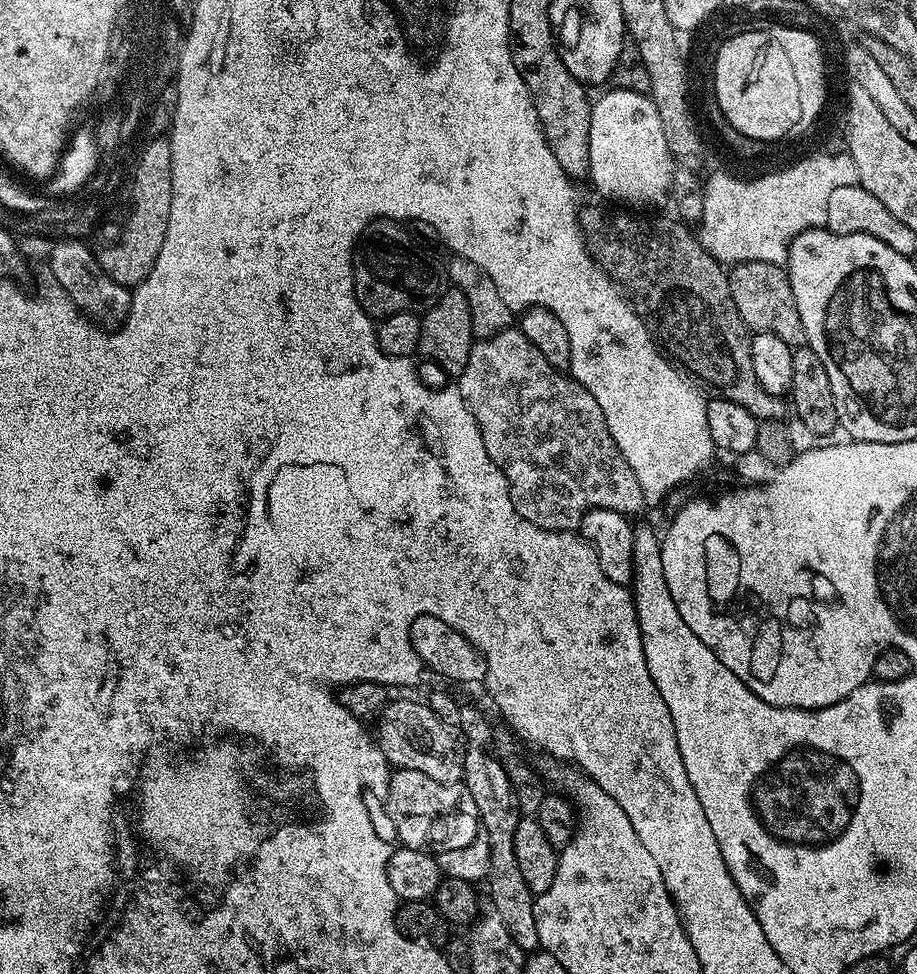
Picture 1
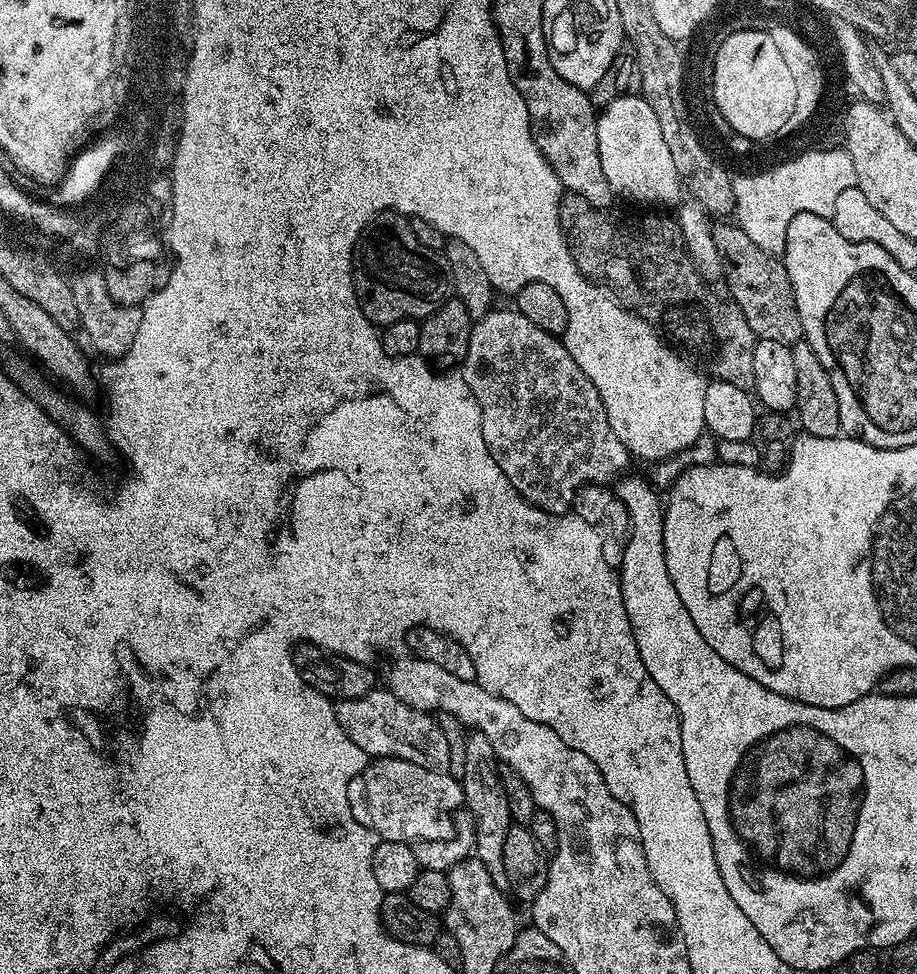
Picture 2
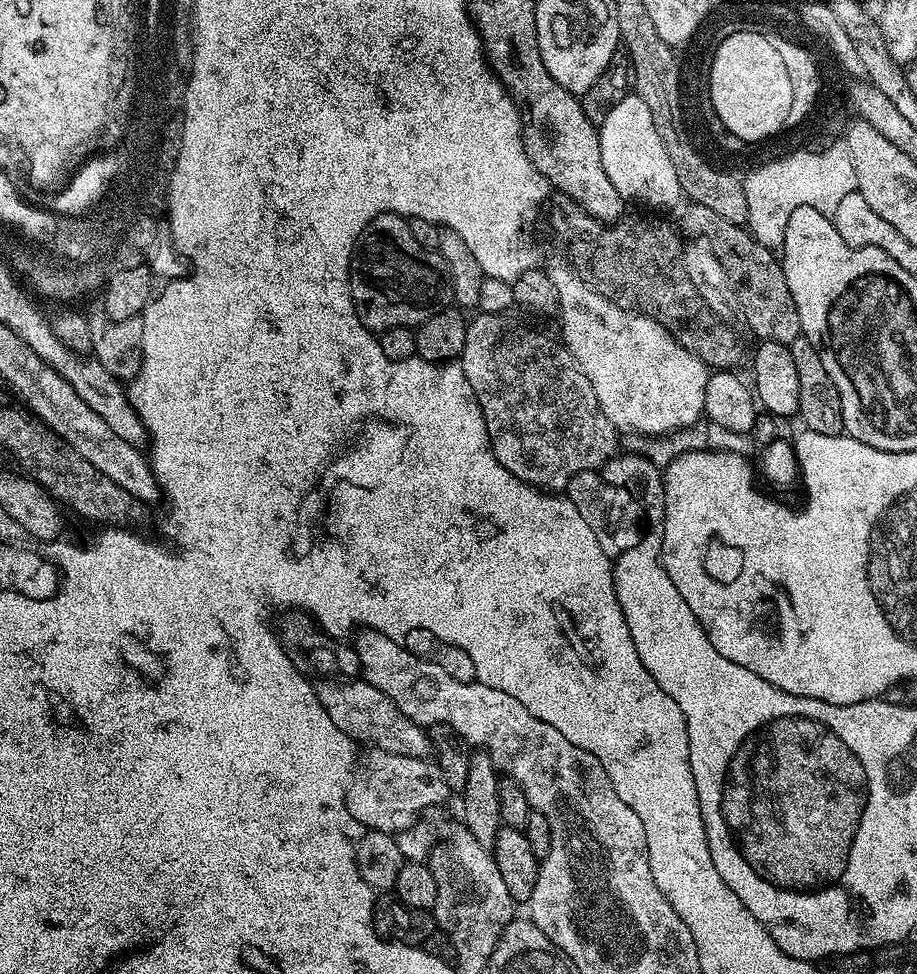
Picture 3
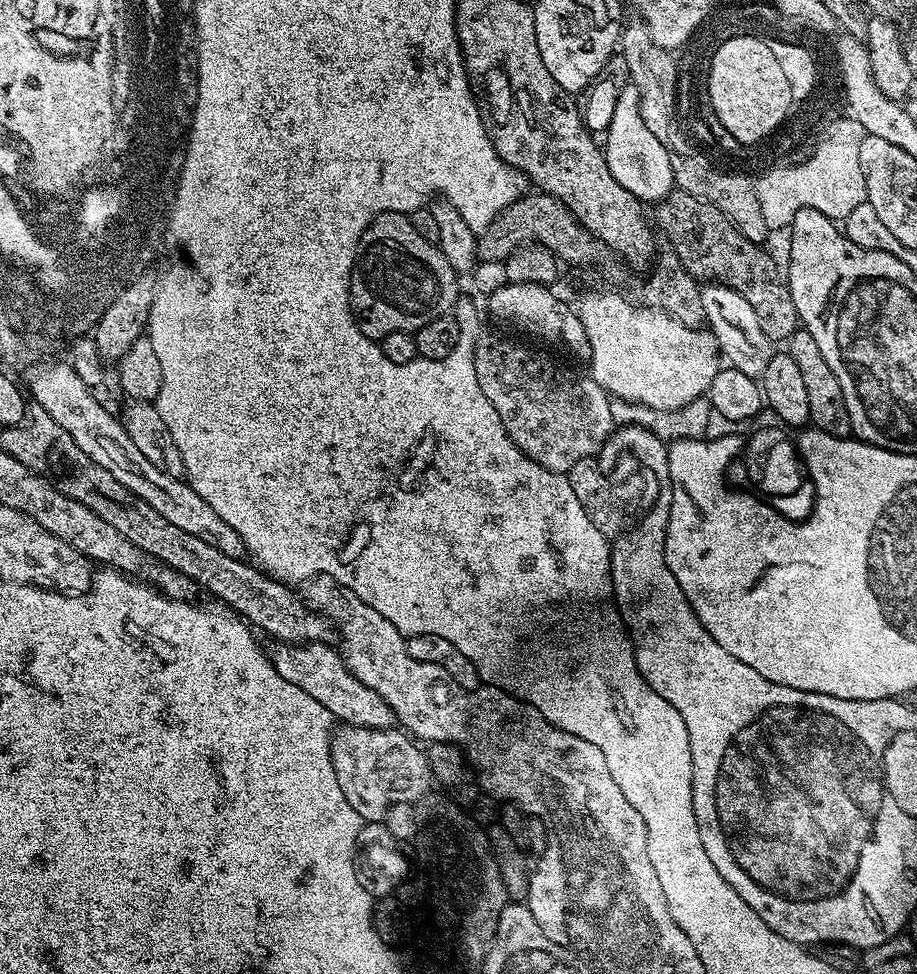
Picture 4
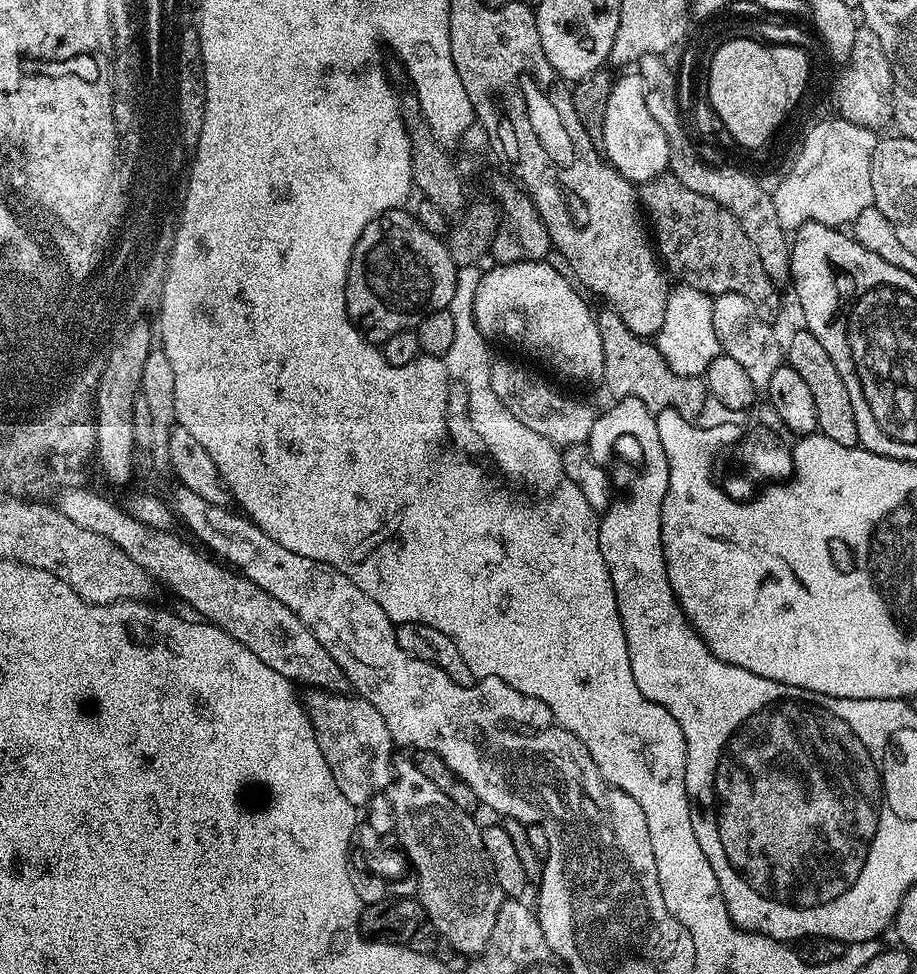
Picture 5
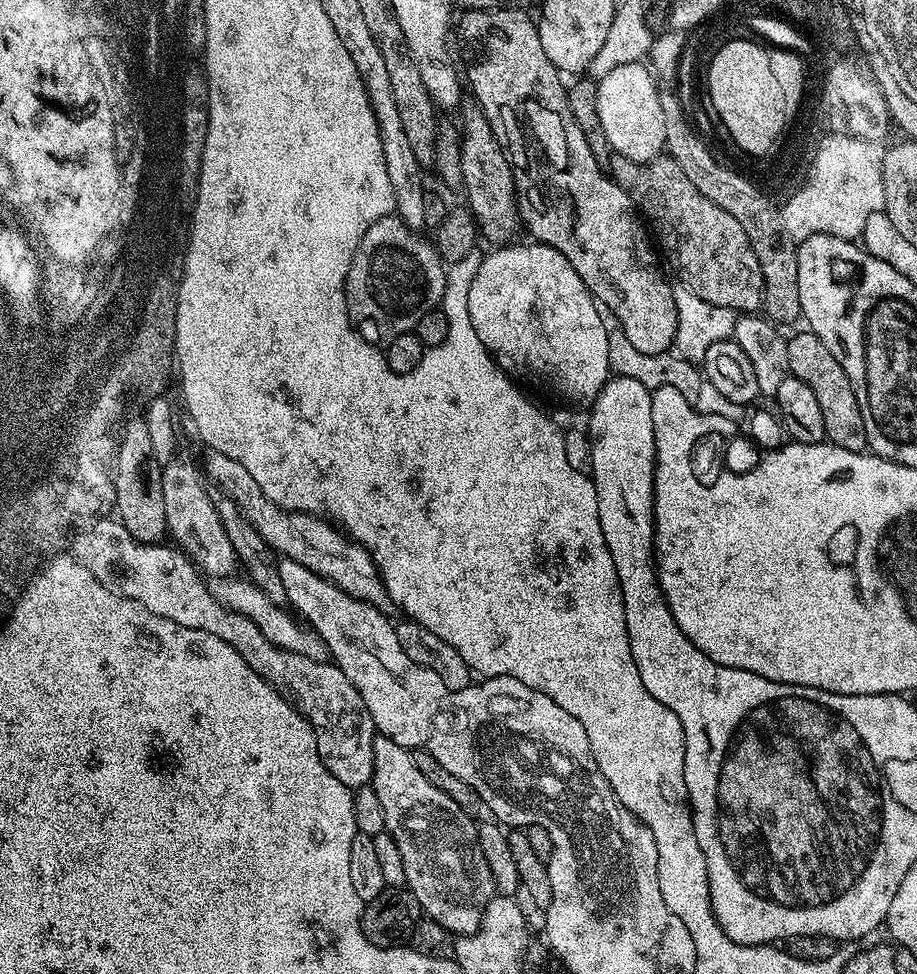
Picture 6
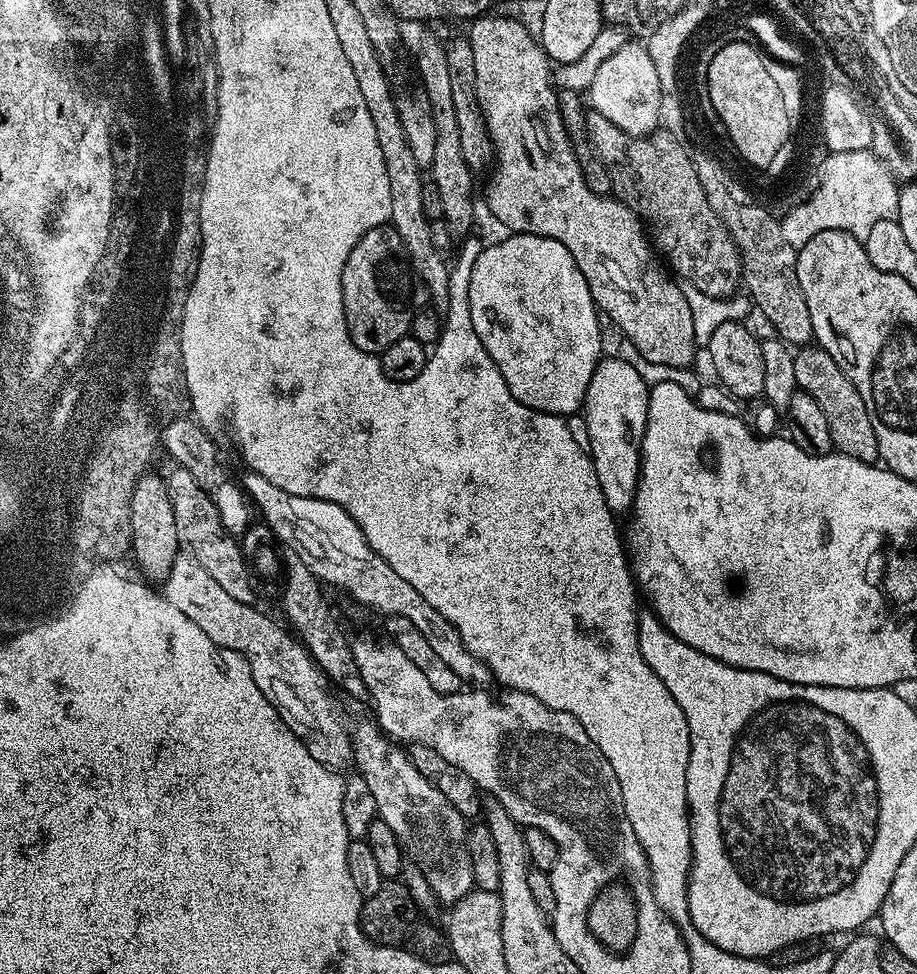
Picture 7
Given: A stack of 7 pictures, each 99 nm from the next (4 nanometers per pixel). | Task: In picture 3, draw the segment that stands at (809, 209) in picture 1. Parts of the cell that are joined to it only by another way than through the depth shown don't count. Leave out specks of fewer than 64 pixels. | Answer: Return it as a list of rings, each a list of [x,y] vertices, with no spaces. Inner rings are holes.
[[[844,149],[831,151],[822,156],[793,156],[791,160],[774,164],[756,172],[748,180],[747,227],[758,242],[767,248],[776,250],[784,243],[786,222],[798,206],[814,206],[814,210],[830,214],[838,210],[838,202],[846,194],[856,191],[856,177],[852,175],[852,166]]]

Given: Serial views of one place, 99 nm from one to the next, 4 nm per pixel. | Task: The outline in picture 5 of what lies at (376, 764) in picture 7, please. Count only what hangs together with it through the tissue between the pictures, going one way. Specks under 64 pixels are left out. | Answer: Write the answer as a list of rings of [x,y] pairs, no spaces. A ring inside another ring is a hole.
[[[397,759],[394,776],[395,780],[388,786],[386,794],[394,807],[395,839],[398,838],[416,872],[416,895],[419,900],[424,900],[426,914],[435,929],[454,946],[459,955],[479,955],[494,930],[501,902],[506,899],[482,844],[481,825],[474,820],[476,818],[471,813],[455,806],[430,778],[426,778],[426,774],[418,770],[415,761]]]

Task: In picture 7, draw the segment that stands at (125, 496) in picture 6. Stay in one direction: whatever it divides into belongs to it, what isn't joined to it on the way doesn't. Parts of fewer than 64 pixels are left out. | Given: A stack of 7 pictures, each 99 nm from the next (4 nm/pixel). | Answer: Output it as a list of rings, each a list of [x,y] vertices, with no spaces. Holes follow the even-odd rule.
[[[141,475],[136,481],[130,498],[130,552],[131,555],[136,555],[136,564],[145,572],[145,577],[153,576],[156,582],[163,582],[170,574],[177,556],[181,555],[182,549],[178,542],[178,526],[174,522],[174,502],[170,502],[168,481],[163,475],[148,475]]]

